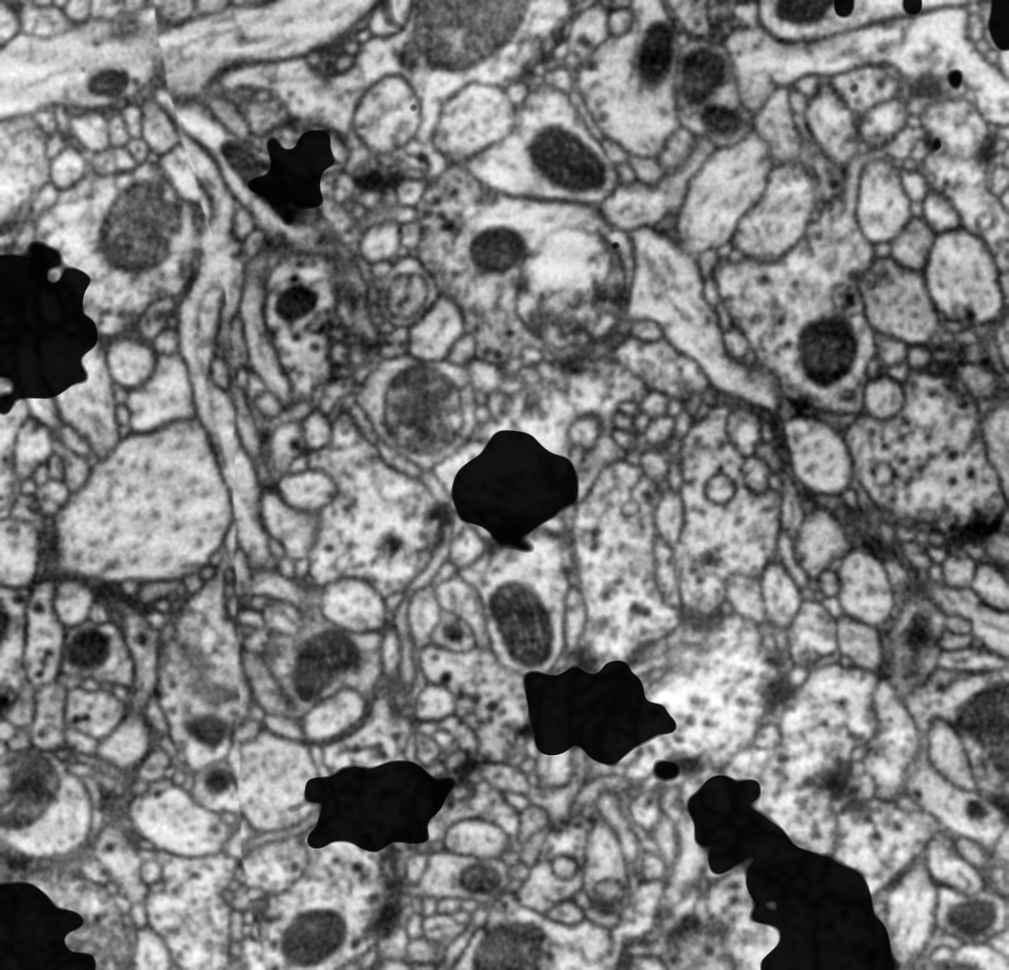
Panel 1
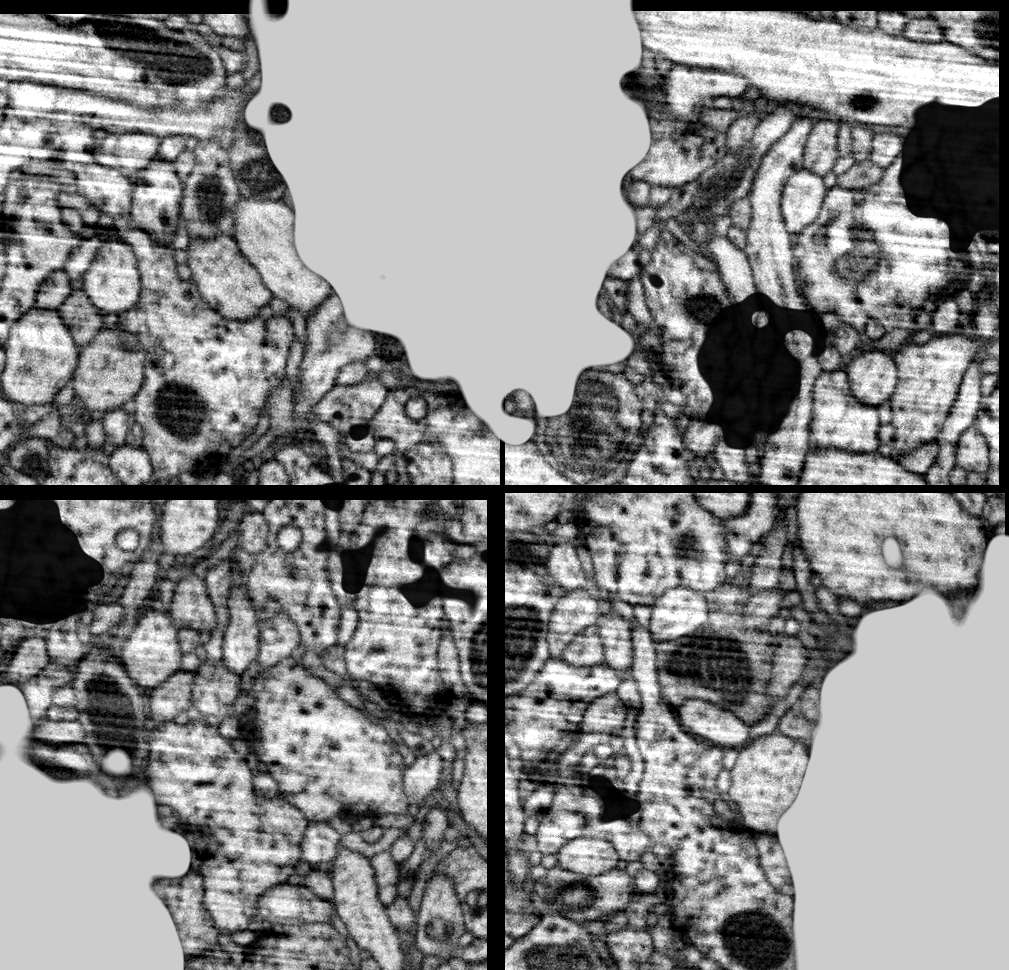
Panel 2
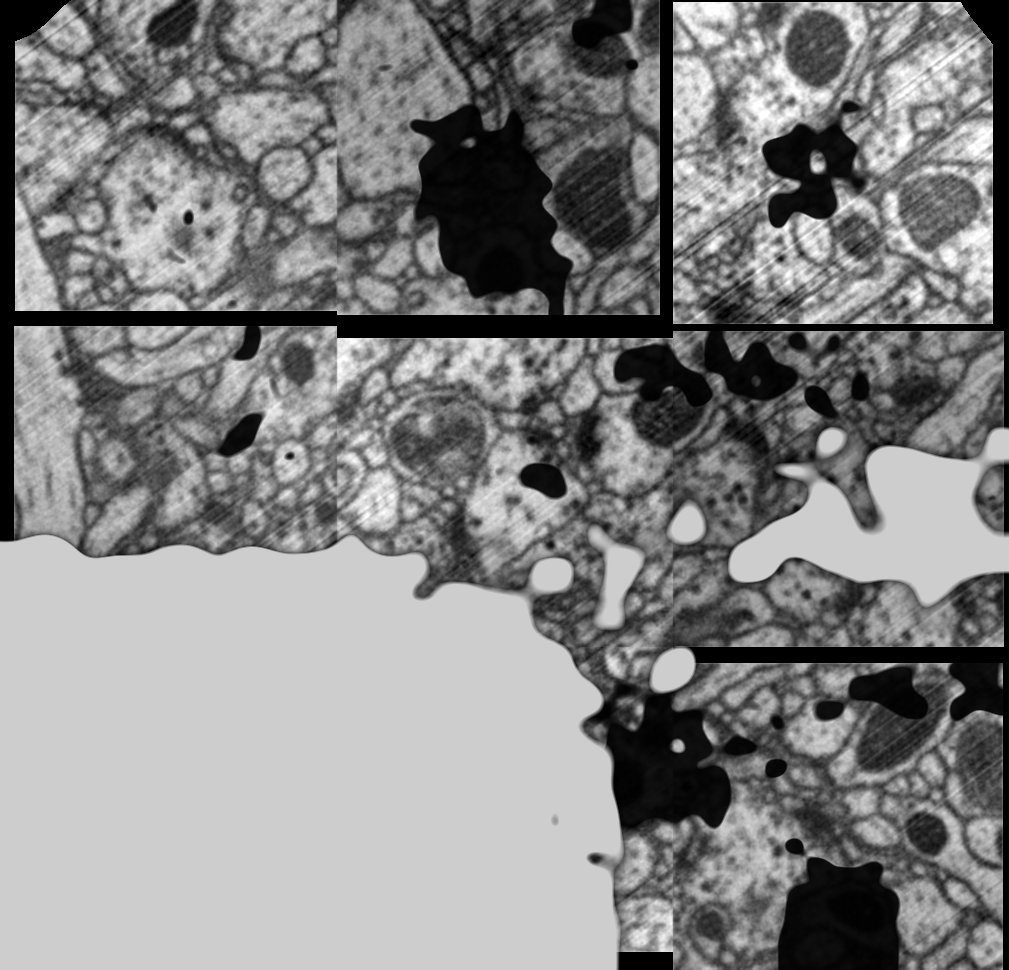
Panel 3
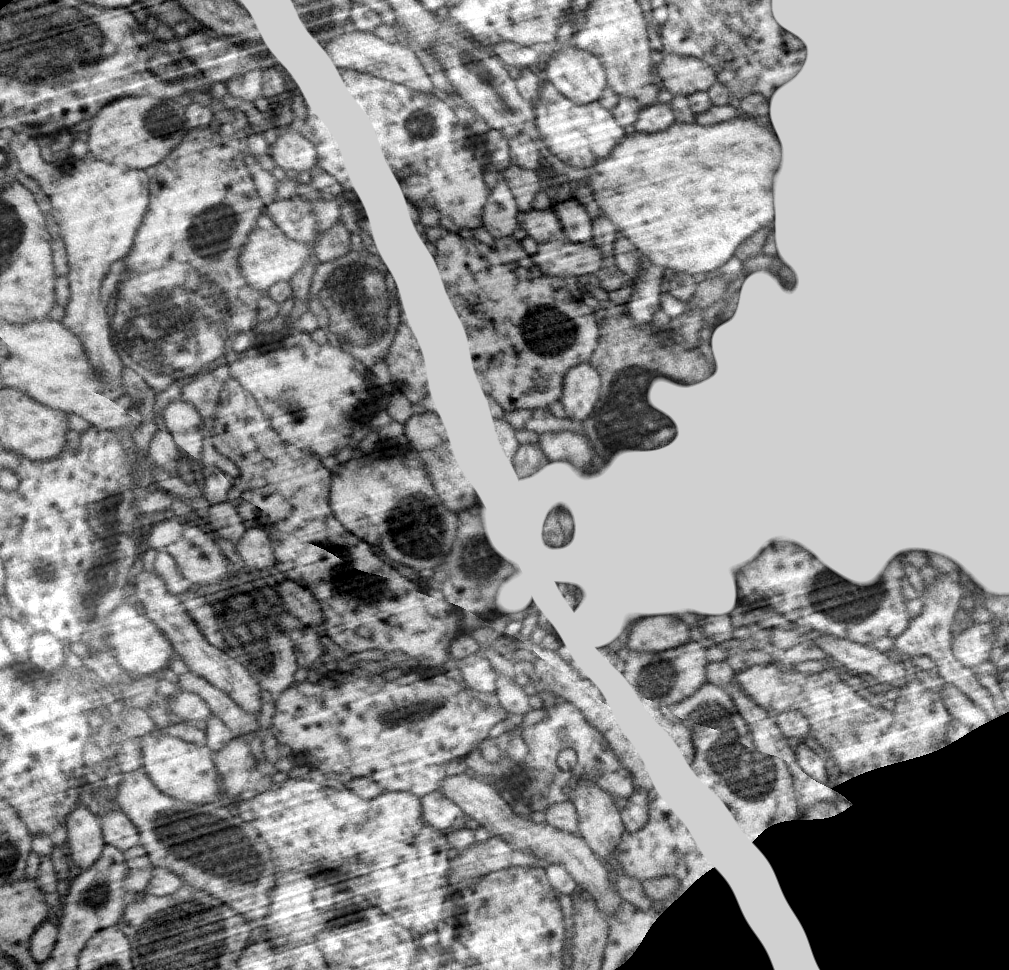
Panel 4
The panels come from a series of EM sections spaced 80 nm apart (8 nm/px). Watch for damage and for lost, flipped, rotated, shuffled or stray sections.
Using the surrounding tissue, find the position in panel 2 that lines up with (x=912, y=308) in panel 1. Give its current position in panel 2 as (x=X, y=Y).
(x=93, y=377)

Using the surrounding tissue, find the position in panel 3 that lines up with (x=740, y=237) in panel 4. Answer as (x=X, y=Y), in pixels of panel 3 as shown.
(x=448, y=54)

